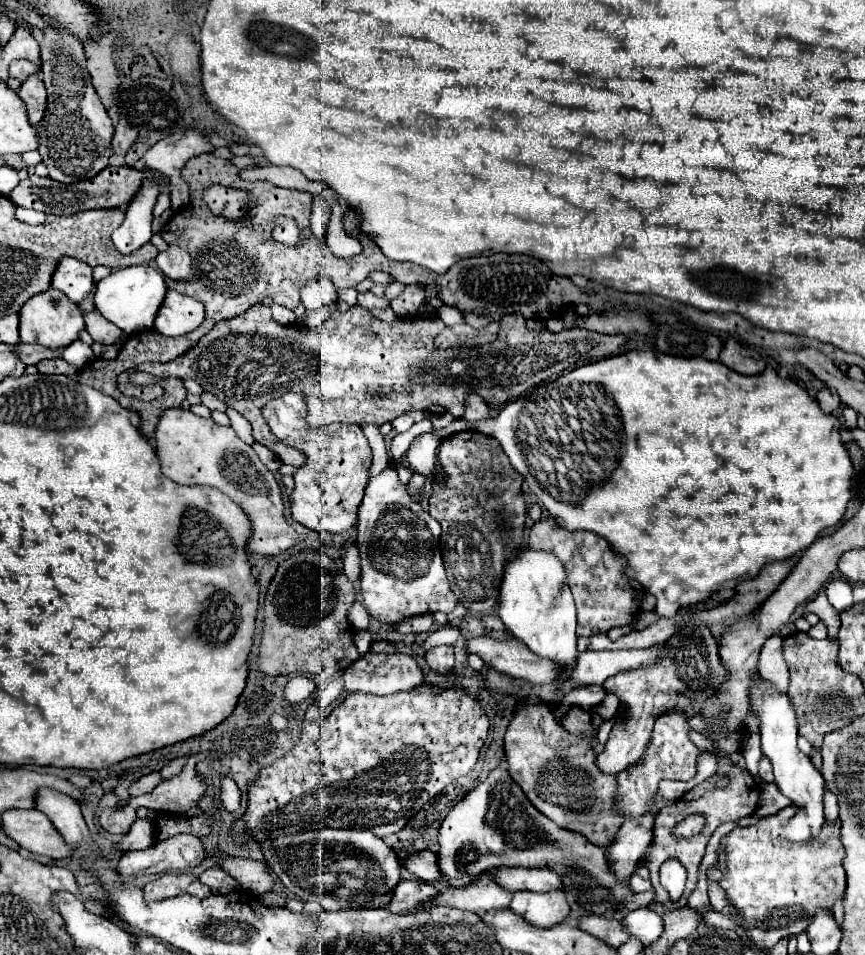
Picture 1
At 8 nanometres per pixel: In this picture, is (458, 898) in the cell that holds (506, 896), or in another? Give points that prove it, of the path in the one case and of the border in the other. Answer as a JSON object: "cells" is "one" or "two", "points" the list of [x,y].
{"cells":"one","points":[[482,899]]}

